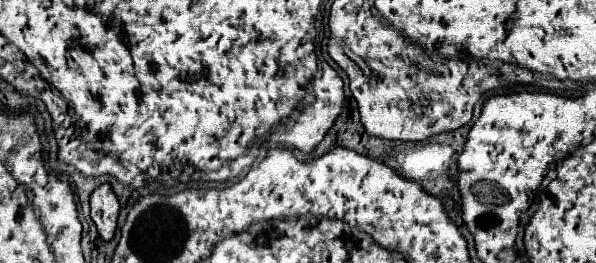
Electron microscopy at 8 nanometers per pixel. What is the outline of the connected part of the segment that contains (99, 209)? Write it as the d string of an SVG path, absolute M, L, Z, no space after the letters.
M100 185L90 197L92 221L98 227L98 235L102 241L112 241L118 225L118 199L112 193L110 185Z

